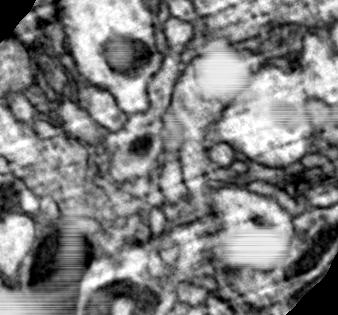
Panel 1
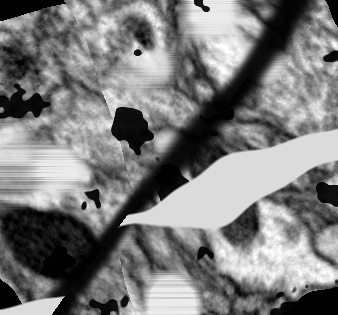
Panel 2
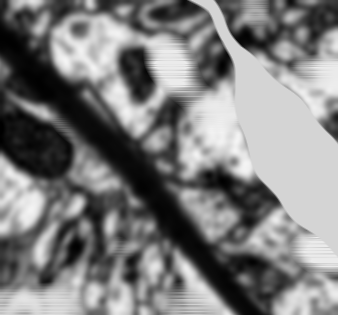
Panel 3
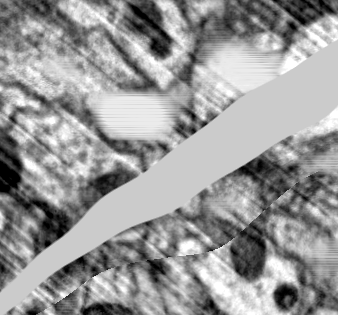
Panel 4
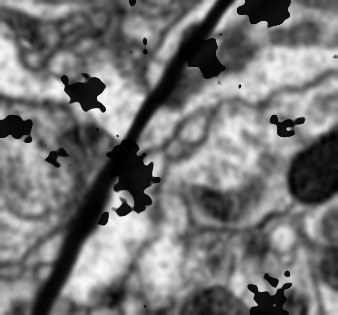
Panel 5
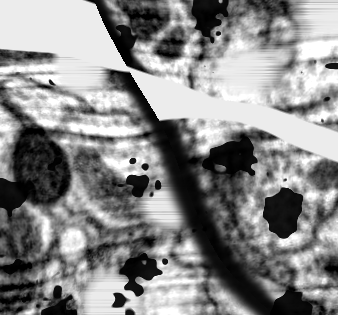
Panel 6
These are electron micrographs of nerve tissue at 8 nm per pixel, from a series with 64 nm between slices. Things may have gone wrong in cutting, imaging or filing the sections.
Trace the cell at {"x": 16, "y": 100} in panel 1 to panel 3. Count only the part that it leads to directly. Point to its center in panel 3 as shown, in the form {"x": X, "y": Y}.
{"x": 95, "y": 293}

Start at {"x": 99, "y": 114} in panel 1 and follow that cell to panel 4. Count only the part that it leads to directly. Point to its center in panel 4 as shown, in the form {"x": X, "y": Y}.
{"x": 158, "y": 244}

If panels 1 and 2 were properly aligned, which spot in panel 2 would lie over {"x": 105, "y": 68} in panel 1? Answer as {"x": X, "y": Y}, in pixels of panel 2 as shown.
{"x": 227, "y": 244}

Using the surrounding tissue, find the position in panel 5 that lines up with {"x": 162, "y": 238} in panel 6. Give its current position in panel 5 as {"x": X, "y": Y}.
{"x": 201, "y": 243}

